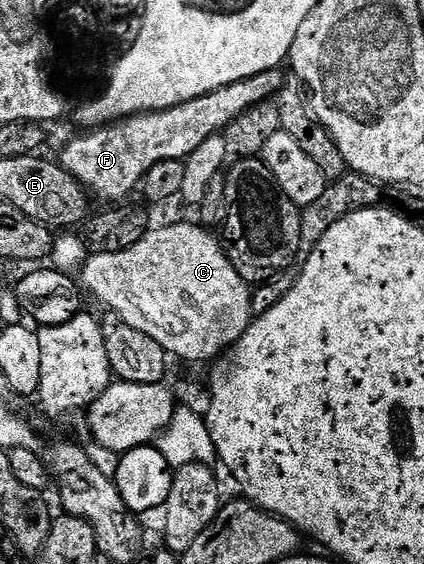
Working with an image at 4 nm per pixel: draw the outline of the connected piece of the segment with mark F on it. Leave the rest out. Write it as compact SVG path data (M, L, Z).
M280 68L268 69L259 75L251 75L247 79L239 79L239 83L231 83L227 87L219 87L199 99L191 99L182 105L176 105L170 109L157 109L153 113L138 113L126 117L116 123L110 123L104 127L94 128L86 137L77 137L59 156L60 165L69 172L73 178L84 187L94 198L102 197L105 203L121 203L133 188L142 184L143 178L155 163L163 163L167 159L184 161L209 137L218 136L229 124L243 115L252 105L258 105L264 101L273 101L283 84L282 70Z

